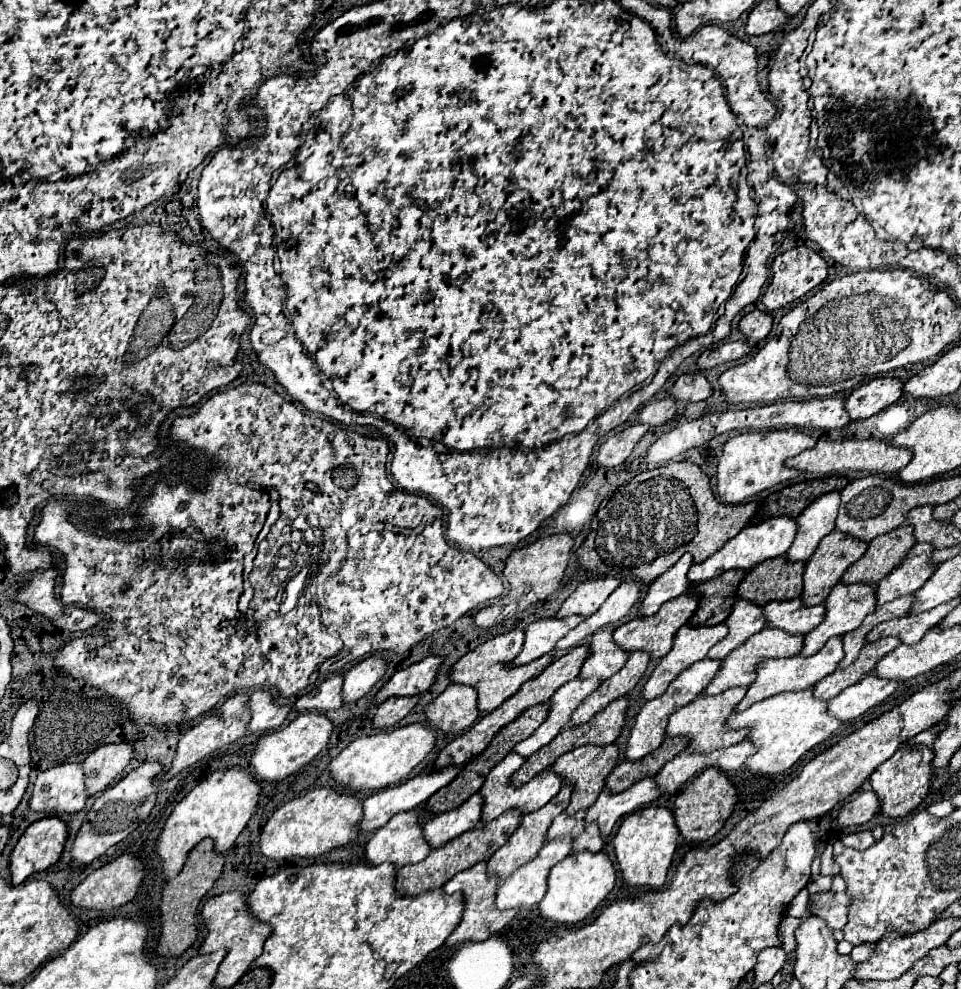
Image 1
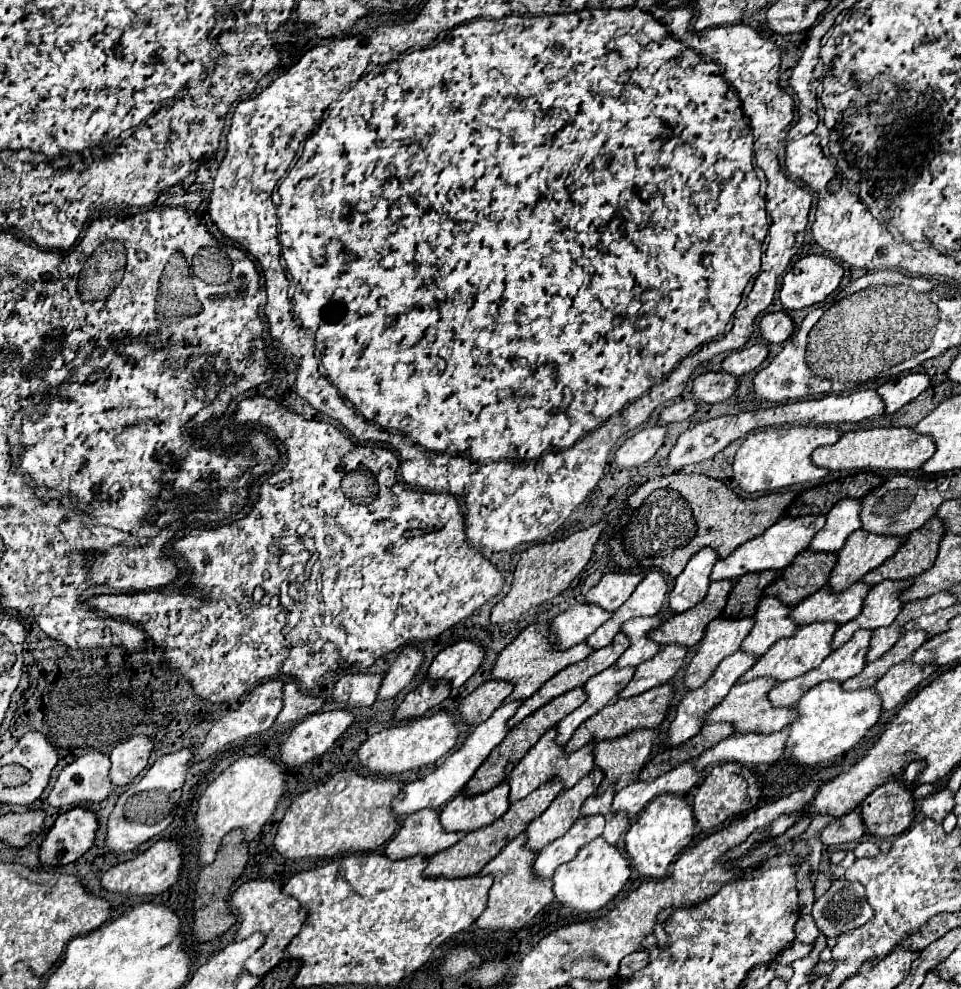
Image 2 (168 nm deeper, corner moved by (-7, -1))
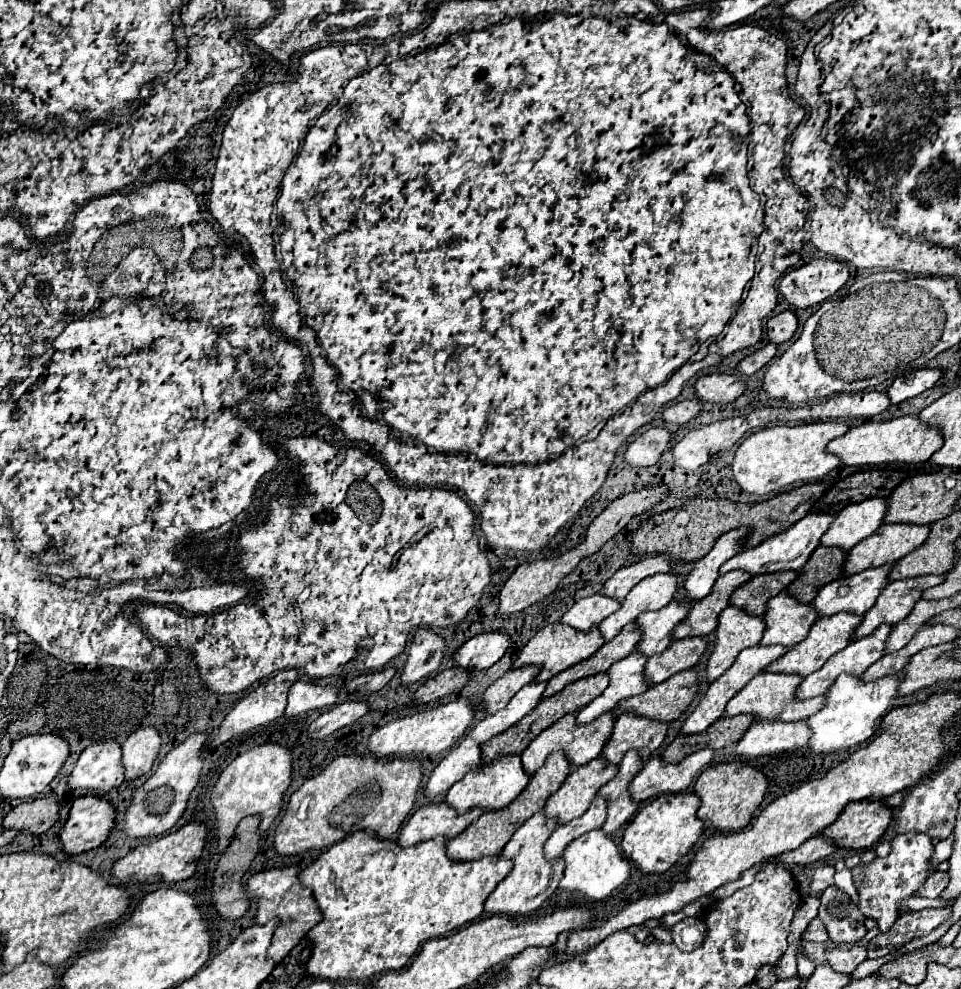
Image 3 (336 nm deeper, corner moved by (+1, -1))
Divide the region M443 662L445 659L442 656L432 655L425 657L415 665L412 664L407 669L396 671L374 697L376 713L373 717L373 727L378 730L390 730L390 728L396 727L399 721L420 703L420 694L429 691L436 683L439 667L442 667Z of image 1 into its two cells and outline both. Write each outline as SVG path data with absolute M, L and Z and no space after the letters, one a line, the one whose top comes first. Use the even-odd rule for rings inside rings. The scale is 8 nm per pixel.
M432 655L422 661L396 671L391 679L385 683L374 697L373 703L379 706L390 697L414 696L429 691L436 683L439 667L445 659L442 656Z
M420 696L390 697L379 706L376 706L376 713L373 717L373 727L378 730L390 730L396 727L399 721L420 703Z

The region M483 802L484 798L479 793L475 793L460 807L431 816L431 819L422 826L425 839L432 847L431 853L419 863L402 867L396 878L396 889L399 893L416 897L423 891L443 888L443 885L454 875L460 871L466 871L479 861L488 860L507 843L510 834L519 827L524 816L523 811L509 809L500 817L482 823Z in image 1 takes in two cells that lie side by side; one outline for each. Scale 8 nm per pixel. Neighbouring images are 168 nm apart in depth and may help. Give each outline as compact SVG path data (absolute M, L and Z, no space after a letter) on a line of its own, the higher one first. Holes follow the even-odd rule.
M475 793L460 807L433 814L431 819L422 826L429 846L432 849L438 849L465 831L482 824L483 802L484 798L479 793Z
M509 809L509 811L501 814L500 817L479 824L479 826L465 831L459 837L451 839L451 841L448 841L448 843L438 849L432 849L431 853L423 861L405 865L396 878L397 891L403 895L409 895L409 897L416 897L423 891L443 888L443 885L460 871L466 871L469 867L479 863L479 861L486 861L491 858L499 848L507 843L510 834L513 834L519 827L523 816L523 811L520 809Z

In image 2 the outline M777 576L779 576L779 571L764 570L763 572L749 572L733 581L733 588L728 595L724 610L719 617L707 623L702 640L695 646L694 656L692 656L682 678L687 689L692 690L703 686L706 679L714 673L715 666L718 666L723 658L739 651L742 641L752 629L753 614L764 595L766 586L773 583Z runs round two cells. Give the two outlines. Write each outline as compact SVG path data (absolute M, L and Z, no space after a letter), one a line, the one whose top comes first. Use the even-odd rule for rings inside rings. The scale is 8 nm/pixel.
M764 570L763 572L749 572L734 580L726 606L719 617L729 620L753 617L766 586L773 583L777 576L779 576L779 571Z
M716 617L707 623L682 680L692 690L703 686L723 658L739 651L742 641L752 629L753 617L729 620Z

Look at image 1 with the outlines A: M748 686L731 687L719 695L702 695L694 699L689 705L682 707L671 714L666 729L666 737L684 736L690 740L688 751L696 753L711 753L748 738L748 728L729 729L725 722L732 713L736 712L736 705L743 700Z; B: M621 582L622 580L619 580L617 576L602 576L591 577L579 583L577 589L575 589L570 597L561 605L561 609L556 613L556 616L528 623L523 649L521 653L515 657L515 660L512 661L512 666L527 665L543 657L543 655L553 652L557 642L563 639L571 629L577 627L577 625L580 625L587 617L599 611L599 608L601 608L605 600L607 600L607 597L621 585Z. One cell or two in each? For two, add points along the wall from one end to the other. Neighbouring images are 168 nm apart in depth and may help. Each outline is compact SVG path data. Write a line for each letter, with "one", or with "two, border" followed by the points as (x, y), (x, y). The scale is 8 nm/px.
A: one
B: two, border (555, 616), (561, 617), (578, 614), (585, 618)

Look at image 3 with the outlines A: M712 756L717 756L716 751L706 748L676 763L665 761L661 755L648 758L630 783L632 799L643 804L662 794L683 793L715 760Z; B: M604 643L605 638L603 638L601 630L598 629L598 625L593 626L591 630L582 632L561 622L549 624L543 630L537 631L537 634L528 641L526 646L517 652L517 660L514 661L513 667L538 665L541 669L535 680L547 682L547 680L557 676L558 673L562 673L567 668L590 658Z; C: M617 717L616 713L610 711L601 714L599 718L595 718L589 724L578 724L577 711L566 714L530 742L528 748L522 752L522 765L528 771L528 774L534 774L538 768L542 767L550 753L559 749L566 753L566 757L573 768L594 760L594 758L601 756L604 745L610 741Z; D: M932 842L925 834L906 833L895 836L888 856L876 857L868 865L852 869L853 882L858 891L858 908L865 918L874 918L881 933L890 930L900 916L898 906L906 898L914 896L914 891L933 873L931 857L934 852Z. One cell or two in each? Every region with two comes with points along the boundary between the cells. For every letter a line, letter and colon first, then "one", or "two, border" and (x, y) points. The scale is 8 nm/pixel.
A: one
B: one
C: one
D: one

